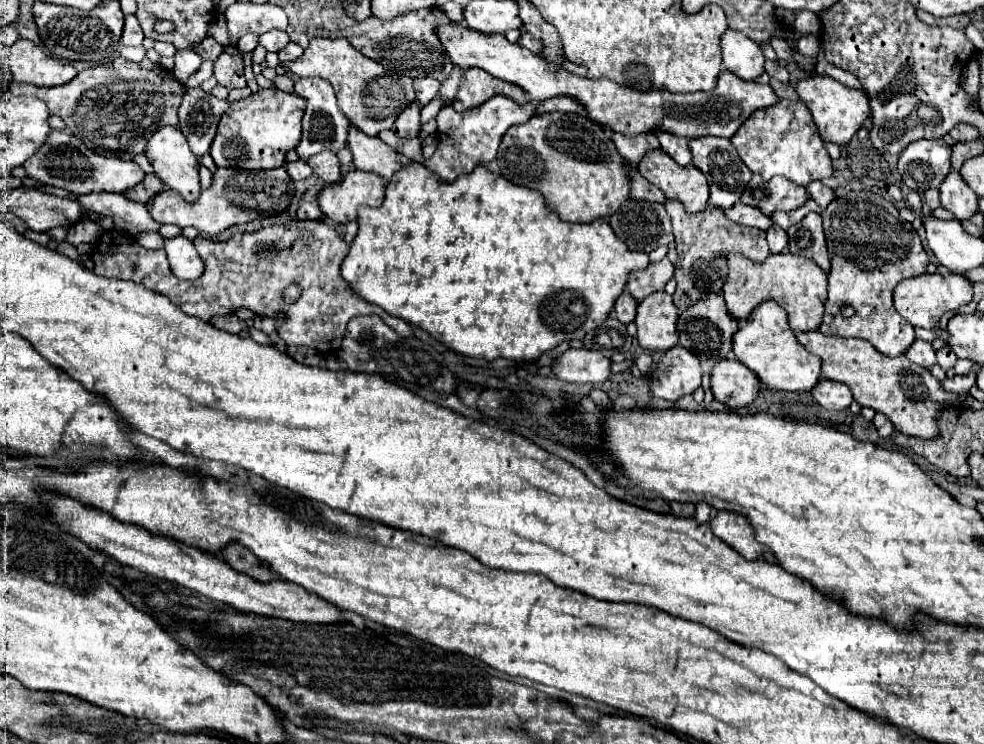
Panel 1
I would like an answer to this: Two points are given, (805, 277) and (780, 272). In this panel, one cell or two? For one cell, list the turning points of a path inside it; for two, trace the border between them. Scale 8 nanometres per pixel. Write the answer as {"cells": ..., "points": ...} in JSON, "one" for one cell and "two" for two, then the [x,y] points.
{"cells":"one","points":[[792,275]]}

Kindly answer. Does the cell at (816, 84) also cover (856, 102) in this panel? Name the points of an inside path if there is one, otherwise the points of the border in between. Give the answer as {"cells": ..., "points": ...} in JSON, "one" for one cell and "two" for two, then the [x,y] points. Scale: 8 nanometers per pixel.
{"cells":"one","points":[[834,102]]}

